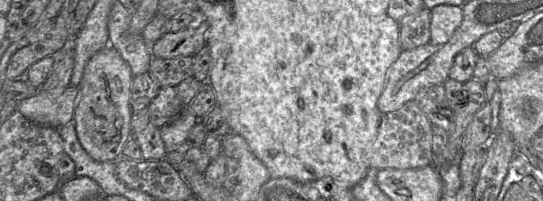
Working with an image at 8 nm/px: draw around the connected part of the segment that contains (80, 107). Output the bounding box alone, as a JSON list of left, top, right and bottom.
[74,45,133,161]

